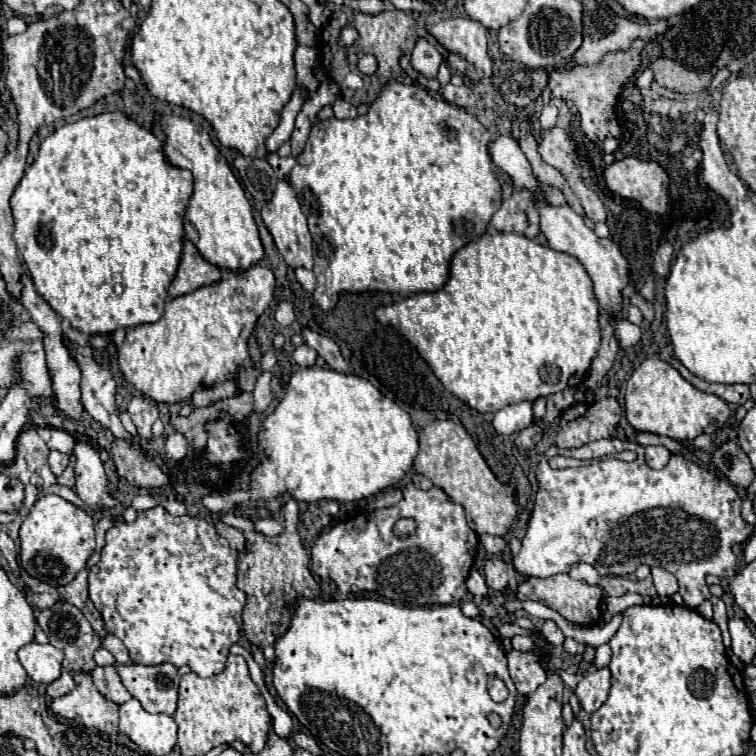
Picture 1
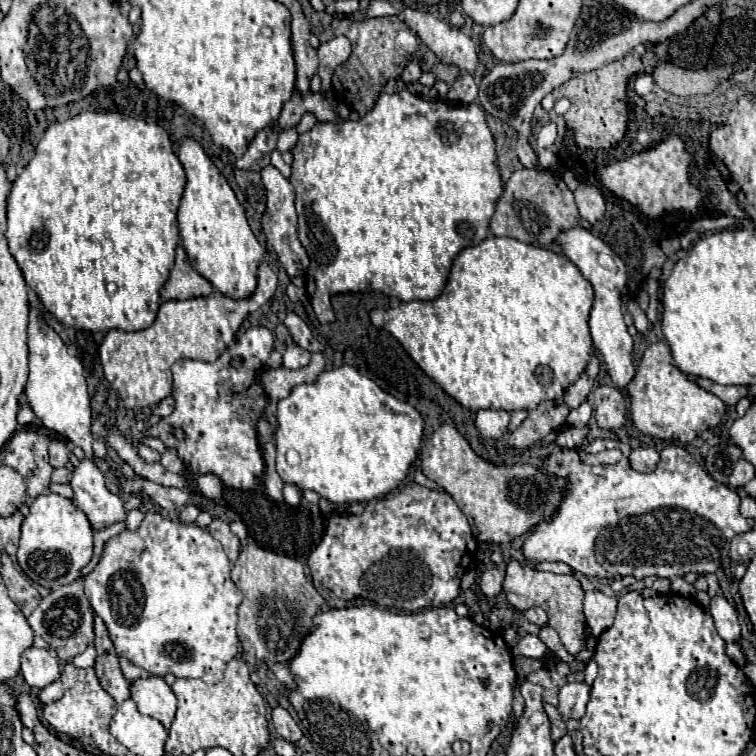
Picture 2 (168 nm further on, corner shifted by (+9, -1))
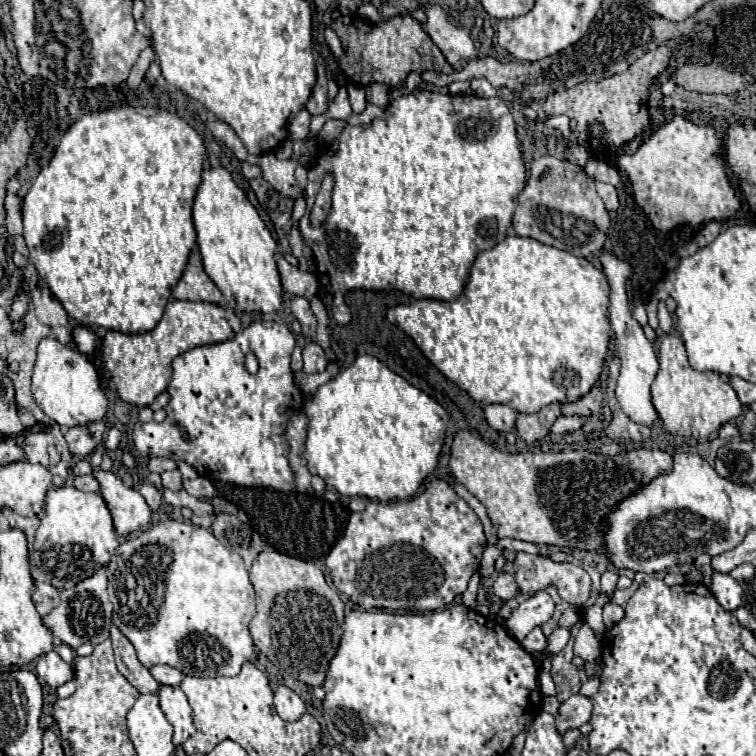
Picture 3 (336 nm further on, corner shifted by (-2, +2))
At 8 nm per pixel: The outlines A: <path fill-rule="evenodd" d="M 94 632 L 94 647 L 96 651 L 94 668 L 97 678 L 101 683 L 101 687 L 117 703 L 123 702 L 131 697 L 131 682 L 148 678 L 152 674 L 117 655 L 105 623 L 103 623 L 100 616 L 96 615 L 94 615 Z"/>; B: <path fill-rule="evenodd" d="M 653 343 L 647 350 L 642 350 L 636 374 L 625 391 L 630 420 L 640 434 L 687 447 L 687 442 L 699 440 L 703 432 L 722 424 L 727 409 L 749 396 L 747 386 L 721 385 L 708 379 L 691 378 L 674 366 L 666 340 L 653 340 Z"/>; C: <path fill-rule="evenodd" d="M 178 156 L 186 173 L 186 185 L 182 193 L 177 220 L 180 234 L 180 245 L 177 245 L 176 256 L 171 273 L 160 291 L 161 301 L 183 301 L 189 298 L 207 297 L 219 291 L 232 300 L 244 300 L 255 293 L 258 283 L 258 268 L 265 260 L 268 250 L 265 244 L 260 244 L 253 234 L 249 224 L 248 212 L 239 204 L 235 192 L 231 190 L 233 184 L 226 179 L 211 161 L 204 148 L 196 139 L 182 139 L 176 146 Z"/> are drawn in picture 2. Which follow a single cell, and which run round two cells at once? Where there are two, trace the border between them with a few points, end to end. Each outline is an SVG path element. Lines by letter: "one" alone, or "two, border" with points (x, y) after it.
A: two, border (119, 656), (120, 670), (131, 681)
B: two, border (693, 378), (703, 388), (714, 393), (727, 408)
C: two, border (181, 243), (188, 261), (215, 289)

